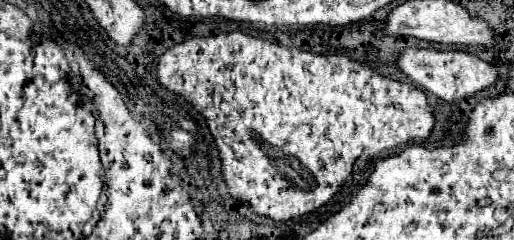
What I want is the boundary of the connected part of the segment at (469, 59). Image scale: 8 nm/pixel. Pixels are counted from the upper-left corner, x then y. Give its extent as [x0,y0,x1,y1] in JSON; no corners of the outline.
[398,49,498,101]

